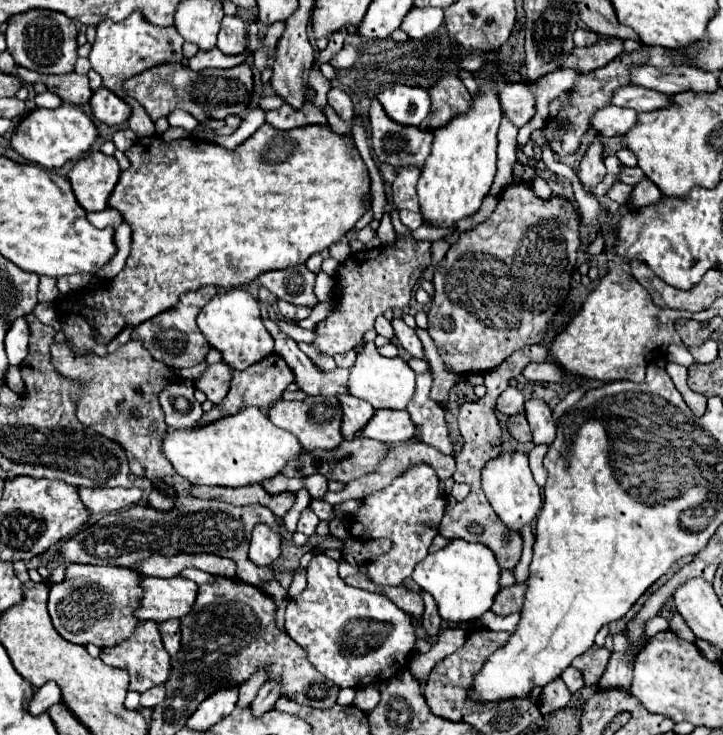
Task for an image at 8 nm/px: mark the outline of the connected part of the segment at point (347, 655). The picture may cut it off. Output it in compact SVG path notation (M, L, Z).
M314 554L306 568L308 586L302 594L288 600L286 606L286 632L288 636L306 650L308 662L328 680L332 680L338 688L358 688L364 684L380 684L400 670L408 666L408 656L416 644L414 622L402 610L396 610L388 598L382 594L372 594L364 590L356 590L338 578L336 560Z

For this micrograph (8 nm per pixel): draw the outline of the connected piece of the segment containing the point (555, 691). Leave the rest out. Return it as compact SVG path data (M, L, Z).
M558 678L556 682L550 682L550 684L542 690L542 694L540 694L540 698L538 698L538 706L540 706L542 716L554 714L556 710L566 708L568 702L570 702L570 698L572 698L572 694L568 694L568 688L564 686L564 682L562 682L560 678Z

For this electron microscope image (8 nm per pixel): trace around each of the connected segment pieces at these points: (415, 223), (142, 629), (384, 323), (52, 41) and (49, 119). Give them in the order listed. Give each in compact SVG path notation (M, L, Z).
M400 210L400 220L408 230L416 230L422 226L422 214L420 212L410 212L410 210Z
M152 620L138 622L138 626L130 638L126 638L124 642L120 642L116 646L104 648L100 652L100 660L108 666L126 670L130 674L128 690L134 690L134 692L146 692L152 686L164 684L168 678L168 670L170 670L170 654L164 650L162 640L160 640L160 632L158 632L158 624Z
M380 316L380 318L376 318L376 324L374 324L374 330L376 330L376 334L380 334L380 336L384 336L384 338L392 338L394 336L394 330L392 330L392 326L390 326L390 322L384 318L384 316Z
M30 10L28 14L18 14L16 18L8 20L8 30L6 30L6 42L8 42L8 52L12 54L14 62L22 68L40 72L40 74L68 74L74 70L74 62L78 58L76 54L76 26L72 20L68 20L64 14L56 12L52 14L52 10Z
M60 104L54 110L48 108L36 108L32 110L14 130L12 134L12 148L28 162L40 164L44 168L60 168L68 160L82 158L88 148L98 138L98 130L90 116L86 116L78 106L74 104Z

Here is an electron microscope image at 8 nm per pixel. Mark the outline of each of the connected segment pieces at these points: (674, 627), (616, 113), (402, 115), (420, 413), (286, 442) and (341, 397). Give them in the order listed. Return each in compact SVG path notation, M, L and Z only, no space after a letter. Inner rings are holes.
M674 614L672 618L668 618L668 622L670 622L670 630L672 630L674 634L678 634L678 636L684 638L684 640L696 642L696 636L694 636L692 630L686 626L686 622L680 618L680 614Z
M604 106L590 116L590 128L600 136L622 136L636 124L636 112L618 106Z
M392 86L376 96L386 116L402 126L418 126L430 112L430 98L424 88Z
M428 372L418 374L414 398L406 406L416 426L414 438L428 446L434 446L442 454L452 454L454 442L450 438L450 430L444 420L444 408L430 398L430 388L432 388L432 376Z
M254 406L204 426L184 430L168 428L160 450L164 458L174 466L174 470L190 484L230 488L258 484L264 478L272 478L284 468L284 462L288 462L288 458L296 458L296 454L304 452L292 434L280 430L278 426L272 426L272 422L268 422L268 416Z
M338 394L338 402L344 412L342 434L344 434L344 438L354 438L356 430L360 430L360 426L364 426L364 422L368 422L368 418L372 418L374 408L368 406L368 402L354 398L350 394Z

